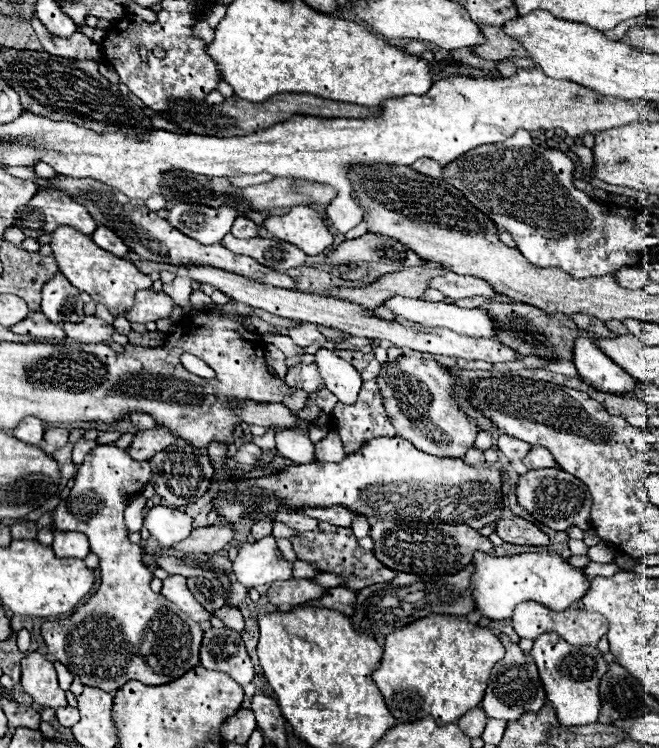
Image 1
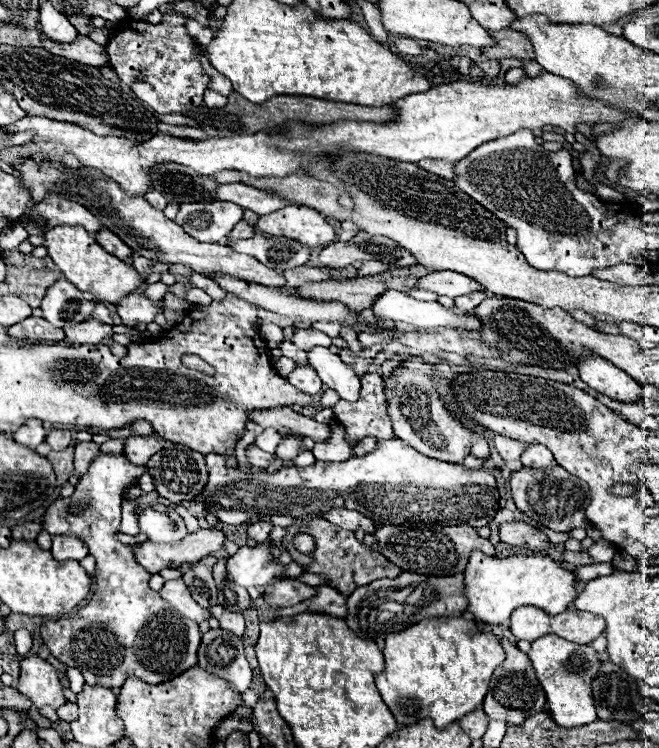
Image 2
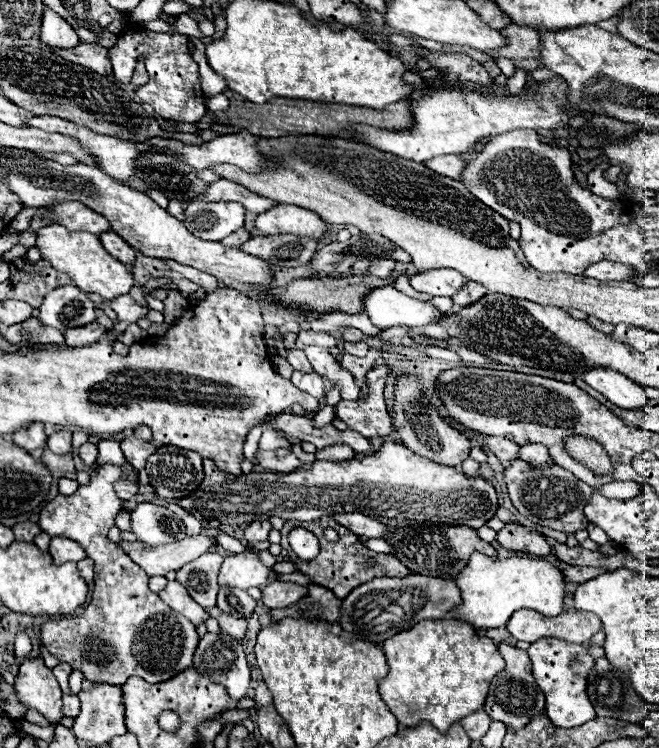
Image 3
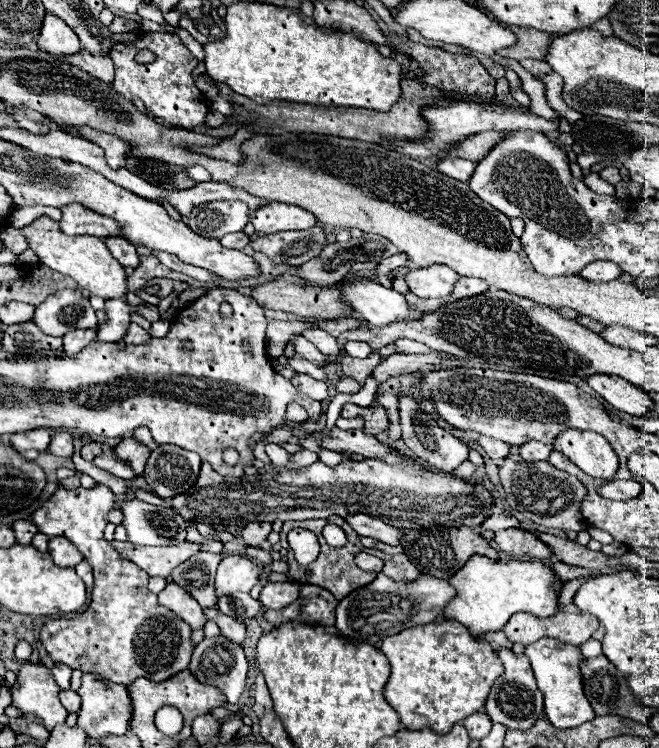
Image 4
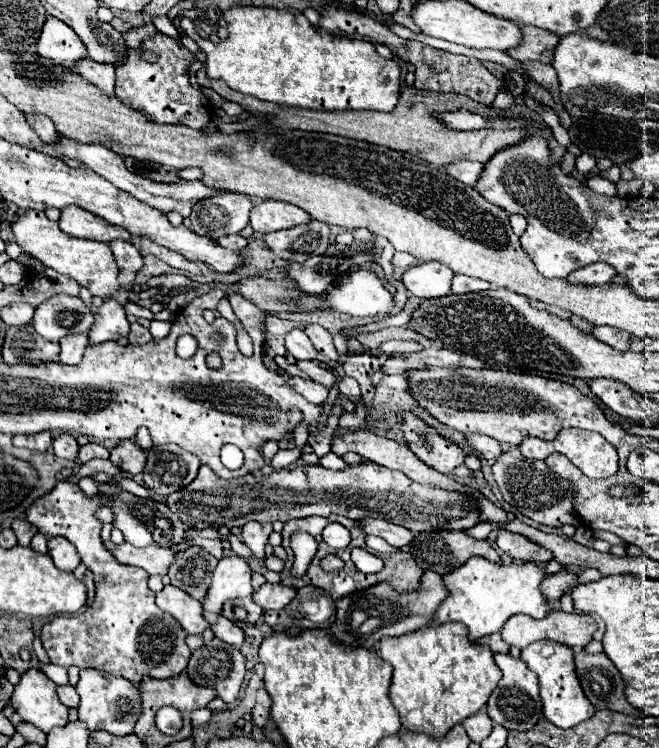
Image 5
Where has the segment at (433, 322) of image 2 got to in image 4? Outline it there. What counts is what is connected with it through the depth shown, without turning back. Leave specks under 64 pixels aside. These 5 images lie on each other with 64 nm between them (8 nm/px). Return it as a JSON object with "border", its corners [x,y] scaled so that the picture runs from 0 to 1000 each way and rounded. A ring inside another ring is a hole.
{"border":[[[555,372],[528,380],[519,388],[519,401],[525,401],[537,417],[552,422],[564,436],[577,439],[610,428],[637,428],[646,420],[640,414],[625,414],[613,393]]]}

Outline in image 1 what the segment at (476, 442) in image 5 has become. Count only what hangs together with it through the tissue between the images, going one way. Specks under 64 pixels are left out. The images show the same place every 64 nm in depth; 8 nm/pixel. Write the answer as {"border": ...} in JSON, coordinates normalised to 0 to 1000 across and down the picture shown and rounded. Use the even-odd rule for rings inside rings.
{"border":[[[759,580],[756,586],[756,599],[759,604],[774,612],[774,615],[792,615],[801,604],[804,604],[804,594],[786,588],[786,586],[777,586],[771,580]]]}

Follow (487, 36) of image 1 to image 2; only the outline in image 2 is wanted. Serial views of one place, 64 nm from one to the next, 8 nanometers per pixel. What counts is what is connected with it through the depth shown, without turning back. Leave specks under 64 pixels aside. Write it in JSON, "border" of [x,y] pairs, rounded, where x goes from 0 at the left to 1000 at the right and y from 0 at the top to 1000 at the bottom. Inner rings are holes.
{"border":[[[756,40],[744,43],[744,48],[753,53],[753,61],[731,64],[731,72],[747,80],[765,80],[765,78],[789,78],[789,80],[807,80],[810,64],[804,61],[804,53],[795,51],[786,43],[777,40]]]}

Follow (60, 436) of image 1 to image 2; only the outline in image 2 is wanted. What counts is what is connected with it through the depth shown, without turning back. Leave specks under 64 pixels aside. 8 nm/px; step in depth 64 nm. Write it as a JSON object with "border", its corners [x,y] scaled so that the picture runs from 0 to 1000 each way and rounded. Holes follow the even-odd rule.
{"border":[[[79,575],[79,578],[73,578],[70,591],[79,596],[79,602],[94,604],[94,602],[100,602],[106,596],[109,580],[103,575]]]}

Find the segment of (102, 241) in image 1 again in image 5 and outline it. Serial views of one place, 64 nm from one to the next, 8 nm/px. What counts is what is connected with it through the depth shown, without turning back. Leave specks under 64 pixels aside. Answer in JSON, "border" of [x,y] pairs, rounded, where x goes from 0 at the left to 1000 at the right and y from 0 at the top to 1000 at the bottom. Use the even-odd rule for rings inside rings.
{"border":[[[173,321],[173,324],[167,324],[167,332],[173,337],[173,345],[176,345],[182,361],[209,364],[215,358],[215,342],[203,326],[197,326],[191,321]]]}

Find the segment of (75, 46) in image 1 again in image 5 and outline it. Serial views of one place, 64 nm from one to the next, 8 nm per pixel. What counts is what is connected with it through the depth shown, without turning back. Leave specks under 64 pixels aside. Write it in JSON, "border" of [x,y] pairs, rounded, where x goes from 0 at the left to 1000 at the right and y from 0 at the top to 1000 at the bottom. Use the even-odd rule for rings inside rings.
{"border":[[[127,75],[127,78],[121,78],[121,83],[115,83],[115,94],[118,94],[118,99],[124,99],[137,110],[143,110],[155,123],[161,123],[161,128],[173,128],[176,104],[173,104],[170,86],[143,83],[137,75]]]}

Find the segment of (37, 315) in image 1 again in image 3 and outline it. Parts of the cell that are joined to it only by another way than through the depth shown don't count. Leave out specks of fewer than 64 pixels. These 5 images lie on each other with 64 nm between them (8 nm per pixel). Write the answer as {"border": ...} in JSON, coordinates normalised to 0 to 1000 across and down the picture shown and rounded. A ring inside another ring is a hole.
{"border":[[[42,425],[39,430],[30,430],[27,436],[12,436],[6,441],[6,452],[15,460],[24,463],[94,463],[97,460],[97,444],[67,436],[58,425]]]}

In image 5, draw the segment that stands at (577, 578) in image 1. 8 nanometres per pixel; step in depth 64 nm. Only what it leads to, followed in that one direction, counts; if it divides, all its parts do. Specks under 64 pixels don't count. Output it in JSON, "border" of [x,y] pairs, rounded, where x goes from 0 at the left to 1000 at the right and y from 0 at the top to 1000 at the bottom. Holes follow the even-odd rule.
{"border":[[[713,746],[704,757],[689,762],[674,773],[683,799],[659,821],[662,834],[674,832],[701,832],[710,837],[710,850],[725,856],[731,850],[759,845],[768,829],[780,821],[798,821],[807,826],[829,826],[838,818],[835,805],[825,799],[819,781],[832,767],[822,757],[813,754],[750,754],[737,746]]]}

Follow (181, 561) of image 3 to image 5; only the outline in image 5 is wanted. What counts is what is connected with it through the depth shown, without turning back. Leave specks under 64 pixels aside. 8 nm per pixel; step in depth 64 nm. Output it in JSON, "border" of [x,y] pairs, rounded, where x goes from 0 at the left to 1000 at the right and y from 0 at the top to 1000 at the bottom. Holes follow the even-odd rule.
{"border":[[[194,725],[185,727],[167,727],[167,738],[179,746],[179,751],[188,751],[194,757],[219,759],[225,767],[255,767],[255,759],[267,749],[267,735],[261,733],[243,733],[243,730],[225,730],[225,733],[203,733]]]}

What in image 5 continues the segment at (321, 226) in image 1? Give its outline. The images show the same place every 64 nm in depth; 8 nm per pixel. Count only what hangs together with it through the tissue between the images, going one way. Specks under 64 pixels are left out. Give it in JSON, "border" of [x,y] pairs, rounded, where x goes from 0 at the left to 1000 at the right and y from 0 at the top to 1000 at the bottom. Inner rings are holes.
{"border":[[[425,267],[395,270],[379,283],[379,299],[395,313],[446,305],[446,302],[464,299],[470,294],[473,294],[470,286],[464,286],[458,278],[452,278],[446,273],[425,270]]]}

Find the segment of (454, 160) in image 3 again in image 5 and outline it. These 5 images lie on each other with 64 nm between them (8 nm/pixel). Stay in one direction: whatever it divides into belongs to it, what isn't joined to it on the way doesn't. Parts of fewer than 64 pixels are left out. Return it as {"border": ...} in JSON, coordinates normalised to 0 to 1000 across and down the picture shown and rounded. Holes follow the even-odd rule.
{"border":[[[686,217],[686,219],[677,222],[677,230],[686,238],[692,238],[692,241],[710,246],[710,249],[719,249],[722,238],[728,238],[731,225],[734,222],[728,217]]]}

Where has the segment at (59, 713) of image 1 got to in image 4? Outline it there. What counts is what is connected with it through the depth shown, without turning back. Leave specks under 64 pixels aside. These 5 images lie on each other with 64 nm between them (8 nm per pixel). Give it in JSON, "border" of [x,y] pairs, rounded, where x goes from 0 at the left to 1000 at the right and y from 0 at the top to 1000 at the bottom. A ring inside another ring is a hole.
{"border":[[[94,922],[94,925],[91,925],[91,936],[94,936],[97,947],[100,947],[106,955],[112,955],[112,952],[121,949],[121,930],[118,930],[112,922]]]}

